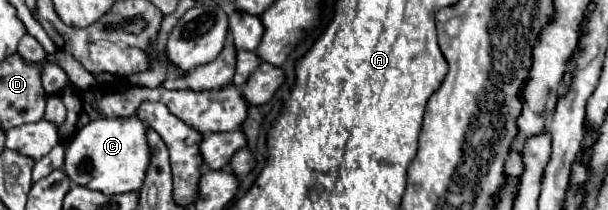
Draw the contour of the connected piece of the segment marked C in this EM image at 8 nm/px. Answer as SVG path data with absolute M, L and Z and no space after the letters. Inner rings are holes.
M136 116L130 118L96 118L88 122L66 146L66 158L64 158L64 172L74 184L80 184L84 188L102 192L102 194L124 194L124 192L138 192L140 184L144 182L144 172L148 168L148 142L146 142L146 128L136 120Z

